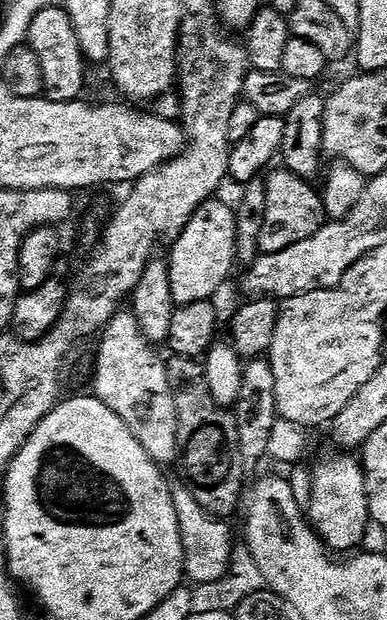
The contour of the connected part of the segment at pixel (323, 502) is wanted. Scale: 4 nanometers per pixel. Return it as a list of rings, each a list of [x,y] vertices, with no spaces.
[[[340,452],[335,455],[337,458],[328,458],[325,462],[320,462],[316,466],[316,471],[312,474],[312,495],[309,496],[308,502],[306,498],[306,517],[312,527],[313,530],[316,532],[317,538],[324,544],[325,547],[329,551],[336,552],[335,550],[348,550],[344,552],[352,552],[357,549],[356,546],[359,544],[360,541],[364,538],[364,533],[367,532],[368,526],[370,527],[370,519],[368,517],[368,497],[366,496],[366,480],[364,479],[364,468],[363,465],[359,461],[356,462],[354,459],[355,457],[349,456],[347,453]]]

